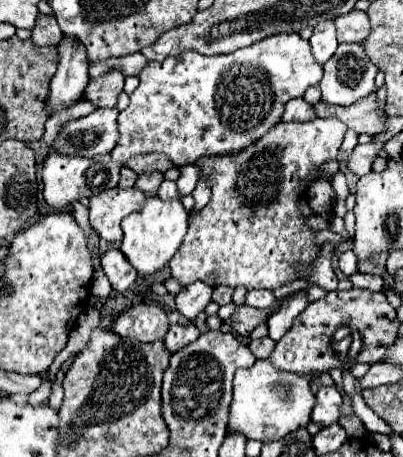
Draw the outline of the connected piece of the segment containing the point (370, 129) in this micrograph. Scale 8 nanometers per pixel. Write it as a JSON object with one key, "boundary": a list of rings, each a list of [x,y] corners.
{"boundary":[[[373,94],[355,102],[355,104],[351,104],[351,106],[335,106],[335,104],[317,102],[313,108],[315,108],[315,114],[319,118],[335,116],[341,122],[345,122],[351,130],[355,130],[357,134],[361,134],[361,132],[375,134],[375,132],[385,130],[385,118],[379,116]]]}

